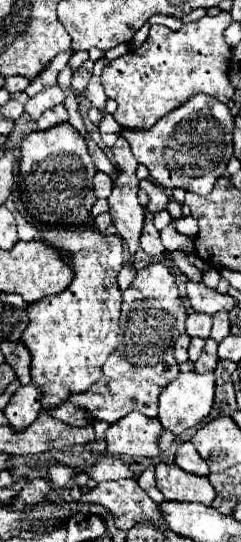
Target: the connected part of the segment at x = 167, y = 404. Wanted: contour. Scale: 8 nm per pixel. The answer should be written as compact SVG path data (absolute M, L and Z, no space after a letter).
M184 372L174 382L170 382L166 390L162 390L160 402L158 402L158 420L162 422L166 430L174 434L182 434L184 430L196 426L210 414L212 404L214 404L214 392L216 392L214 372L206 372L206 374Z

